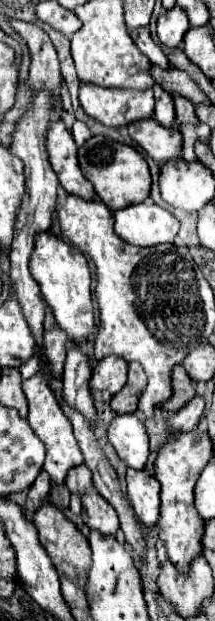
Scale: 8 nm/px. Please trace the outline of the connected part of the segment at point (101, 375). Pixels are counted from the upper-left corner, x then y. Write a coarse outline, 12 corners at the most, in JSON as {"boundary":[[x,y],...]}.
{"boundary":[[106,356],[96,364],[90,386],[114,396],[124,388],[126,360]]}

